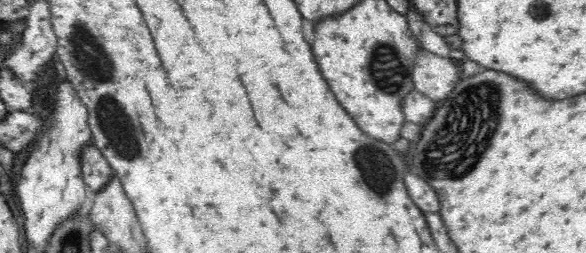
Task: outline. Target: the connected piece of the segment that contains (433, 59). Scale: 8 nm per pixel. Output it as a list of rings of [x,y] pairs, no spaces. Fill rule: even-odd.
[[[421,49],[416,55],[412,78],[415,90],[439,103],[451,95],[463,75],[449,57],[443,58]]]

